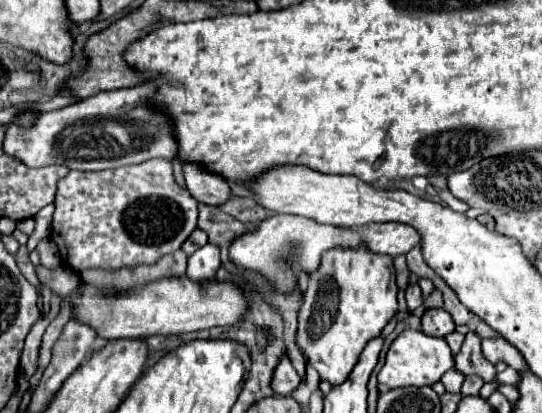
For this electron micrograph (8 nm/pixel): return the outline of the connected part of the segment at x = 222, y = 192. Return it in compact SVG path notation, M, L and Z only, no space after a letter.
M186 161L186 163L182 163L182 171L184 171L184 179L186 179L188 191L200 203L222 205L226 201L226 197L230 197L228 181L222 175L218 175L218 173L206 171L204 165Z

